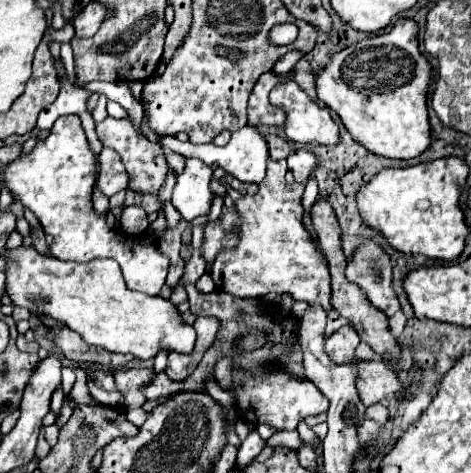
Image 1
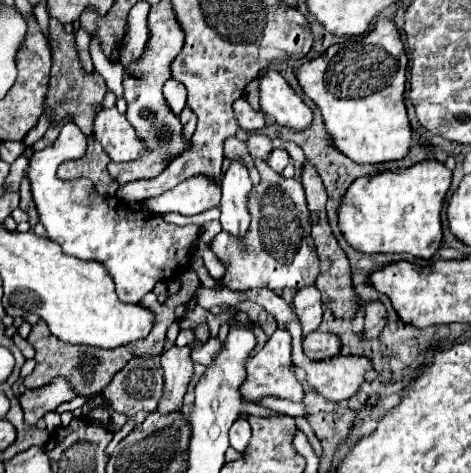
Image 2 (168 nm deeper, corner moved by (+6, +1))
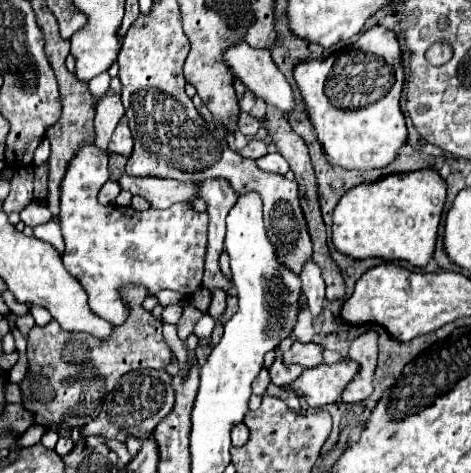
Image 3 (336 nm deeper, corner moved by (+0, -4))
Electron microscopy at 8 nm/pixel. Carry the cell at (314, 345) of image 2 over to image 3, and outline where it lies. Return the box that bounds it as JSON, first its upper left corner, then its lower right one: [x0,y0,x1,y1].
[284,342,324,368]

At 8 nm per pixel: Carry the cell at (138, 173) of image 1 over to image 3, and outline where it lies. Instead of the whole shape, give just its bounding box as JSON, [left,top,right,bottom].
[108,116,134,156]

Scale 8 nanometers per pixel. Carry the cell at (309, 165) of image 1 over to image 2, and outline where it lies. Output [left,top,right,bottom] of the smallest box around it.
[266,149,290,173]

